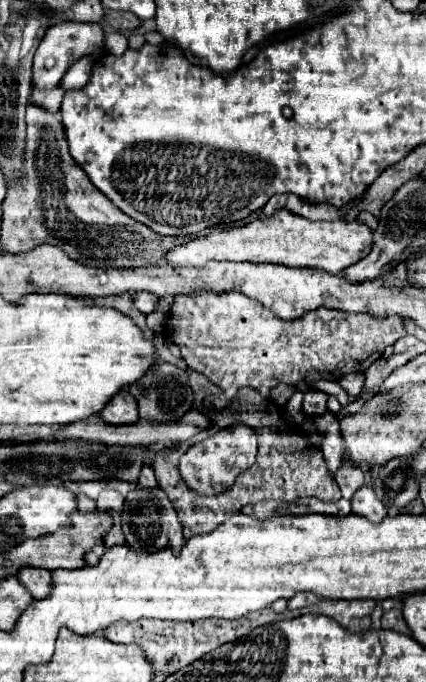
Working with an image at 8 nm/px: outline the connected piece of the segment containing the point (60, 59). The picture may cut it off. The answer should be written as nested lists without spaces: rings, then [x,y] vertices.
[[[60,21],[54,27],[50,27],[44,35],[44,39],[38,45],[38,51],[34,55],[34,65],[32,65],[32,89],[48,91],[62,81],[62,75],[66,69],[78,61],[80,57],[98,51],[104,47],[104,33],[100,23],[76,23],[76,21]]]

